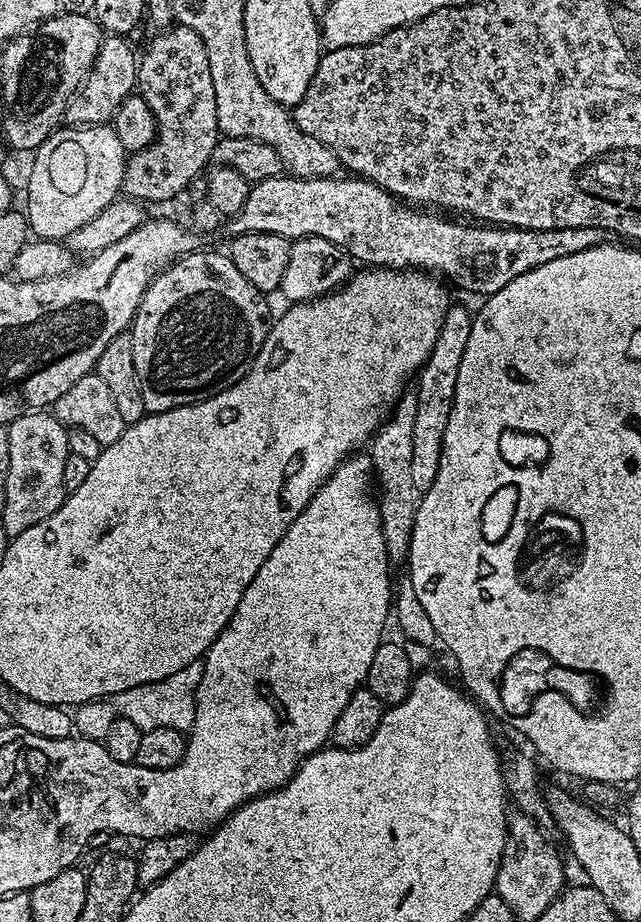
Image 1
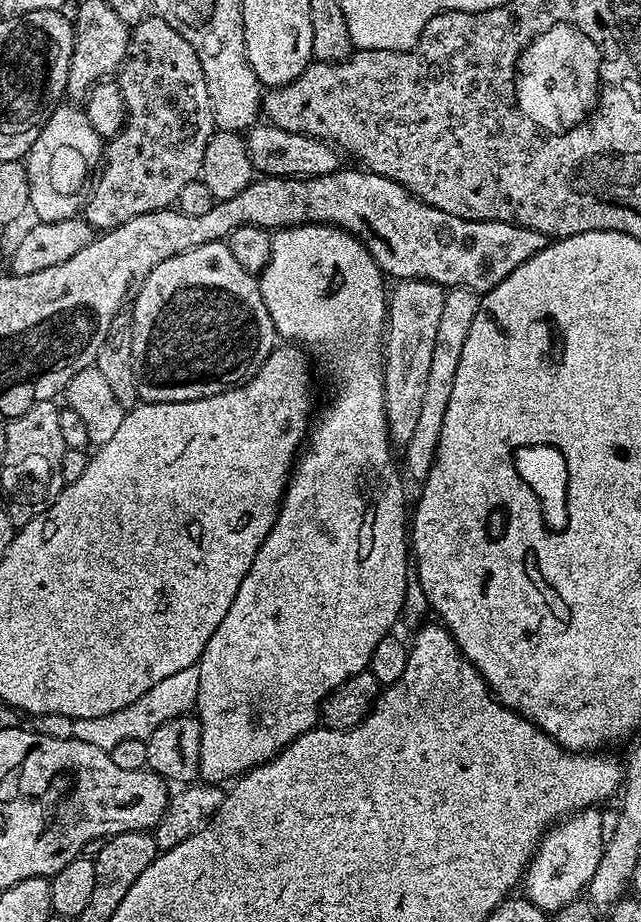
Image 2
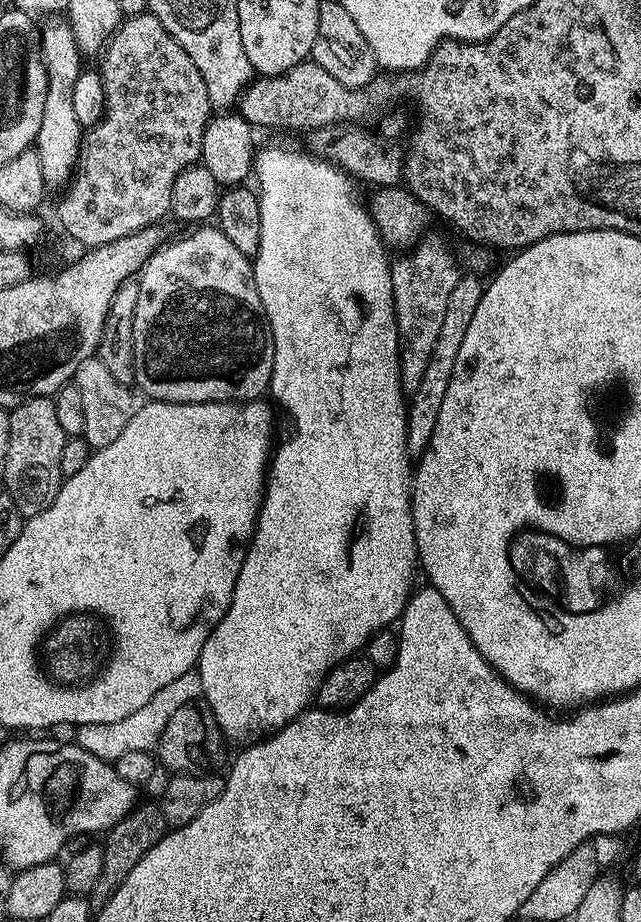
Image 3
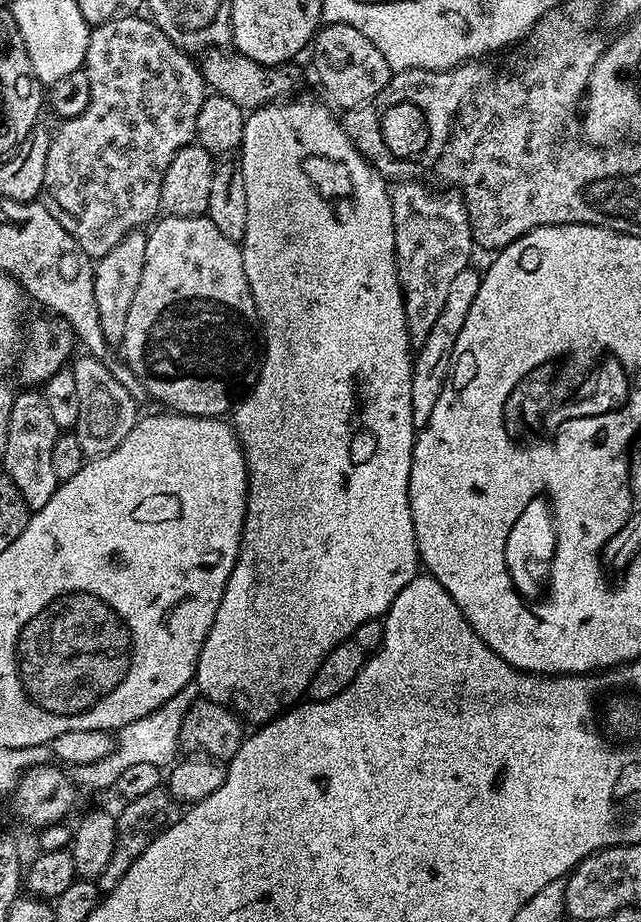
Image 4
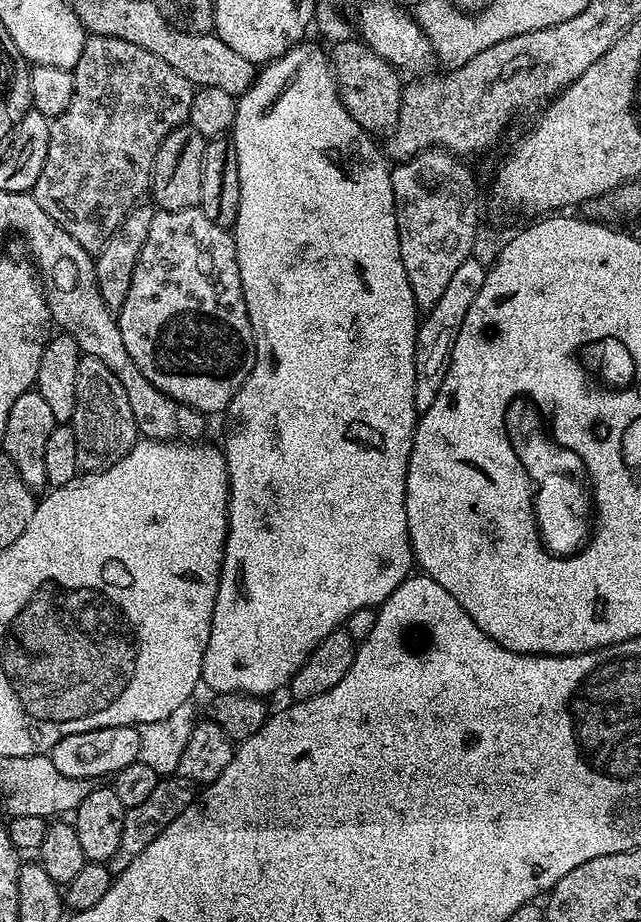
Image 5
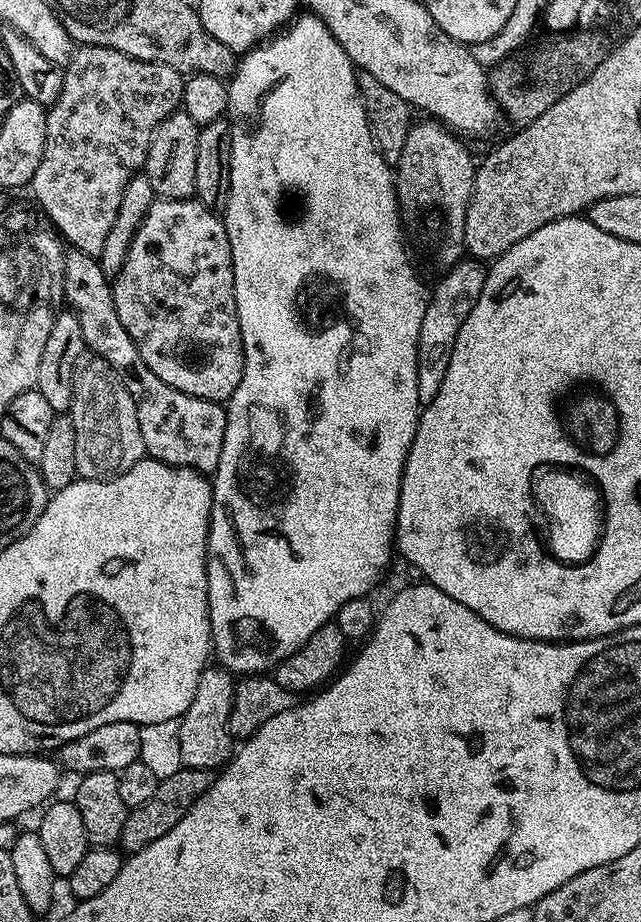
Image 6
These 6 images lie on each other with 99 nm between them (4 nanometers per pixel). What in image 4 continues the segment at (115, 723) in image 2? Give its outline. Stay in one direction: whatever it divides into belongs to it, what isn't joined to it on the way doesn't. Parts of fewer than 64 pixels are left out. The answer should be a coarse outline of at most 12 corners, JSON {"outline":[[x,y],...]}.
{"outline":[[186,685],[122,726],[104,758],[75,769],[79,787],[115,789],[129,766],[163,769],[198,699]]}

